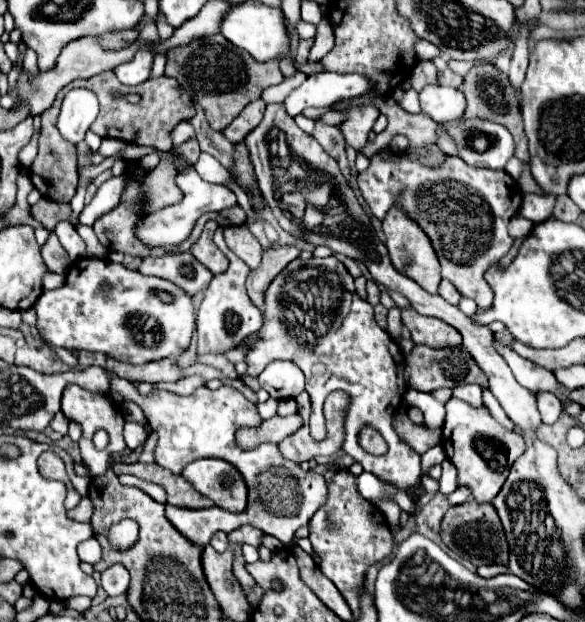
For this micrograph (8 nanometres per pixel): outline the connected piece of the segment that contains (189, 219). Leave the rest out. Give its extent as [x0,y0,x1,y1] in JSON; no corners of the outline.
[134,168,238,248]

